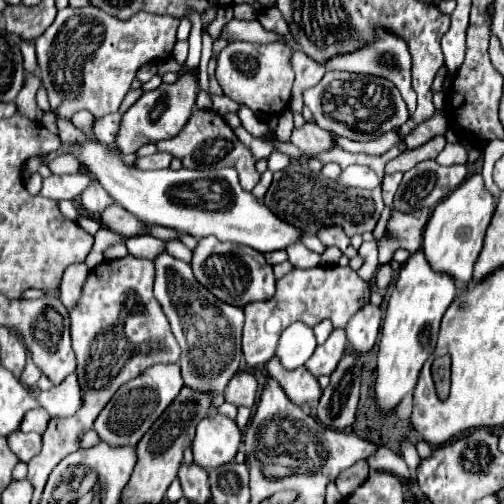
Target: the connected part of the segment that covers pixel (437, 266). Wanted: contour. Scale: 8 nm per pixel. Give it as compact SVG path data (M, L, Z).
M472 176L462 182L442 204L438 204L428 220L422 238L422 252L426 254L432 270L448 274L460 290L472 282L472 266L482 250L482 240L488 228L488 222L494 214L494 198L484 188L482 176Z

